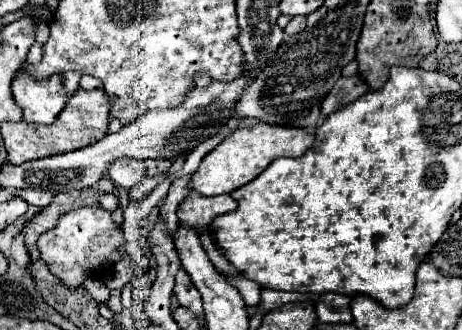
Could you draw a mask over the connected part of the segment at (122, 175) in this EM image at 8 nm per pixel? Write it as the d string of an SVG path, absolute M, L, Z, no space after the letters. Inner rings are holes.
M119 157L109 165L109 177L115 181L115 185L131 189L145 177L145 165L133 157Z

